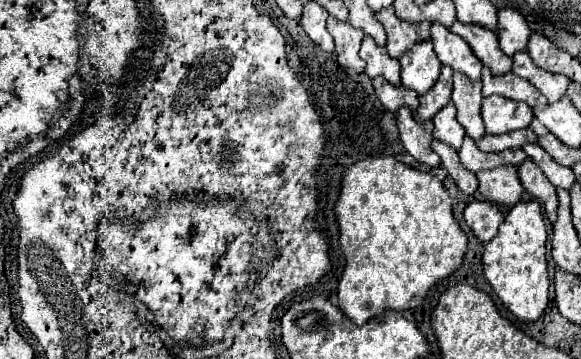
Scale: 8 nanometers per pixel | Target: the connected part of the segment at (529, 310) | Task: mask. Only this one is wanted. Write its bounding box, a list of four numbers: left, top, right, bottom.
[482,200,548,320]

